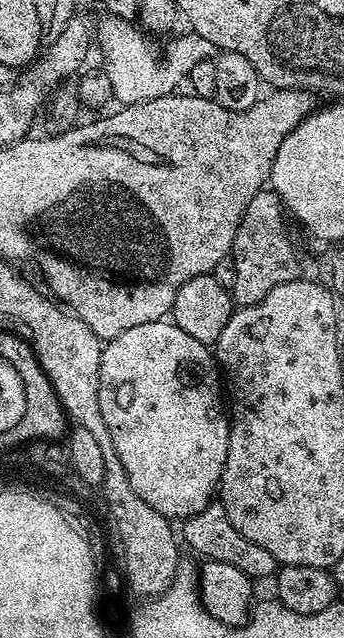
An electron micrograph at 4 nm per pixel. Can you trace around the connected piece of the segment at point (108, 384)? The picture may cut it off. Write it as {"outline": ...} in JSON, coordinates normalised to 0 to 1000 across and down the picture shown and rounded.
{"outline":[[[465,503],[433,509],[398,509],[390,516],[363,516],[337,531],[308,533],[294,560],[294,591],[288,592],[288,627],[294,629],[294,654],[305,654],[305,668],[317,671],[317,685],[328,685],[328,704],[352,716],[352,729],[363,729],[363,741],[375,741],[375,754],[387,754],[387,766],[456,798],[485,813],[529,817],[552,807],[584,804],[628,781],[642,754],[642,741],[654,735],[654,716],[666,697],[666,650],[654,643],[654,619],[637,614],[642,607],[642,582],[616,545],[605,539],[549,528],[538,516],[526,516],[503,503]]]}

